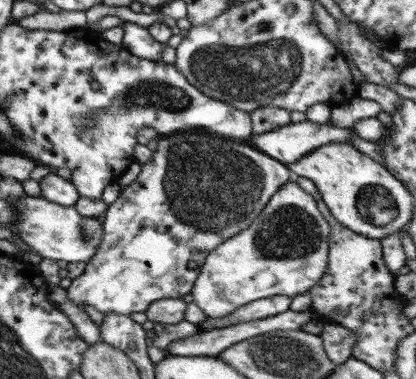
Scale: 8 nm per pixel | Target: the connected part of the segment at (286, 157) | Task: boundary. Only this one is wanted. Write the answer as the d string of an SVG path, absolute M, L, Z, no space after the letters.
M304 119L300 123L290 122L264 133L251 133L244 141L250 141L264 155L288 165L321 145L350 143L347 135L346 127L336 127L329 122L316 124Z

